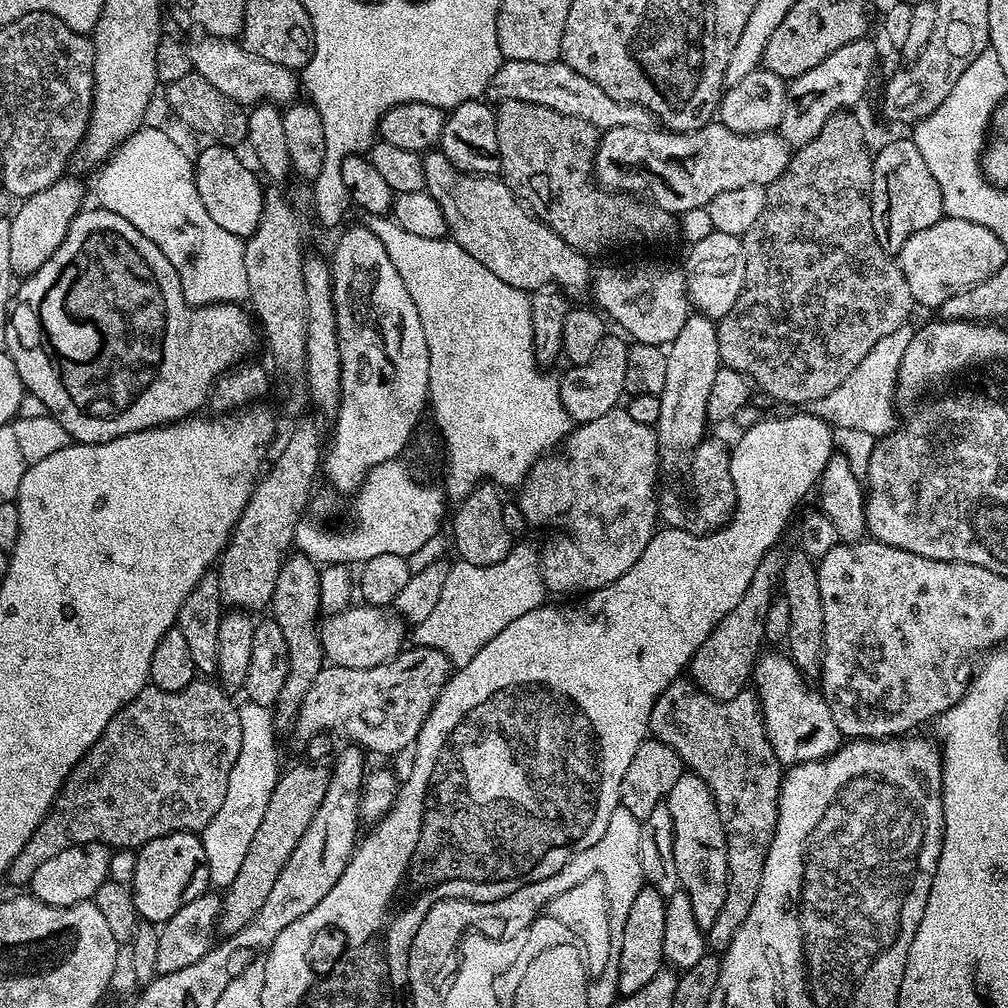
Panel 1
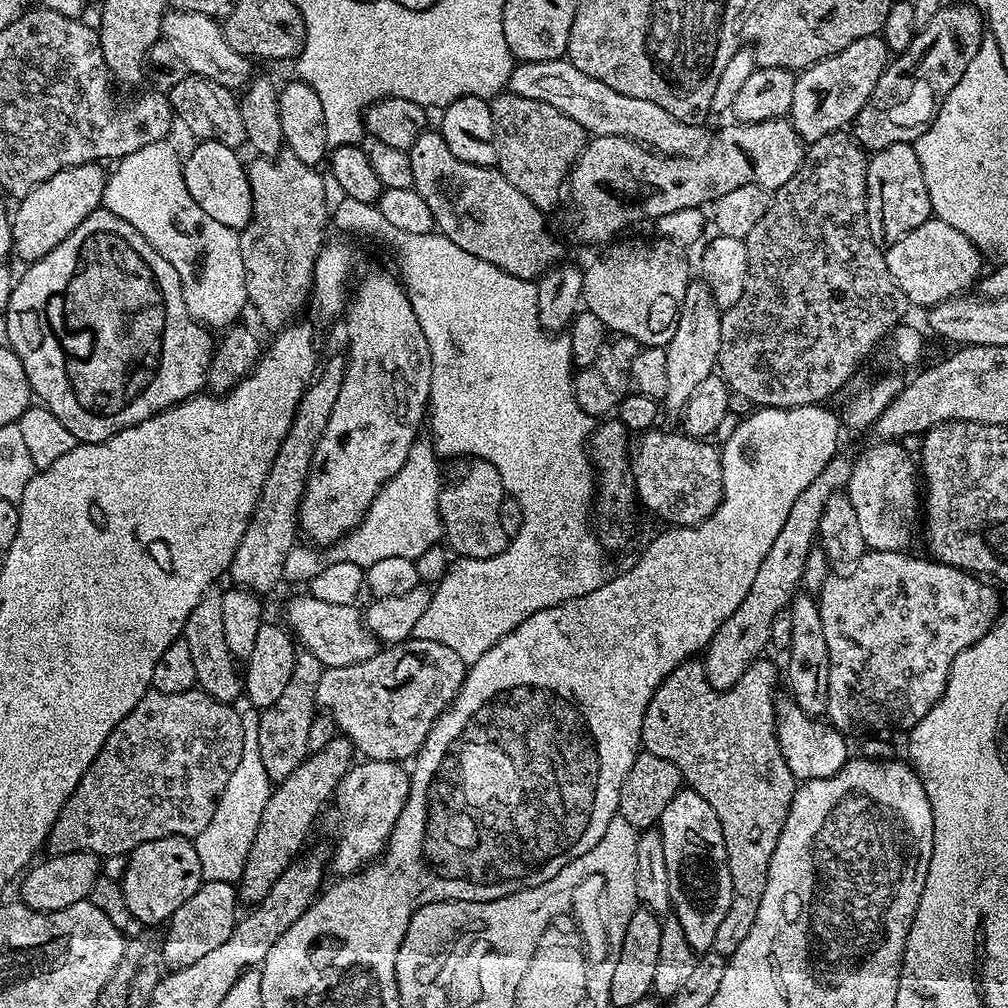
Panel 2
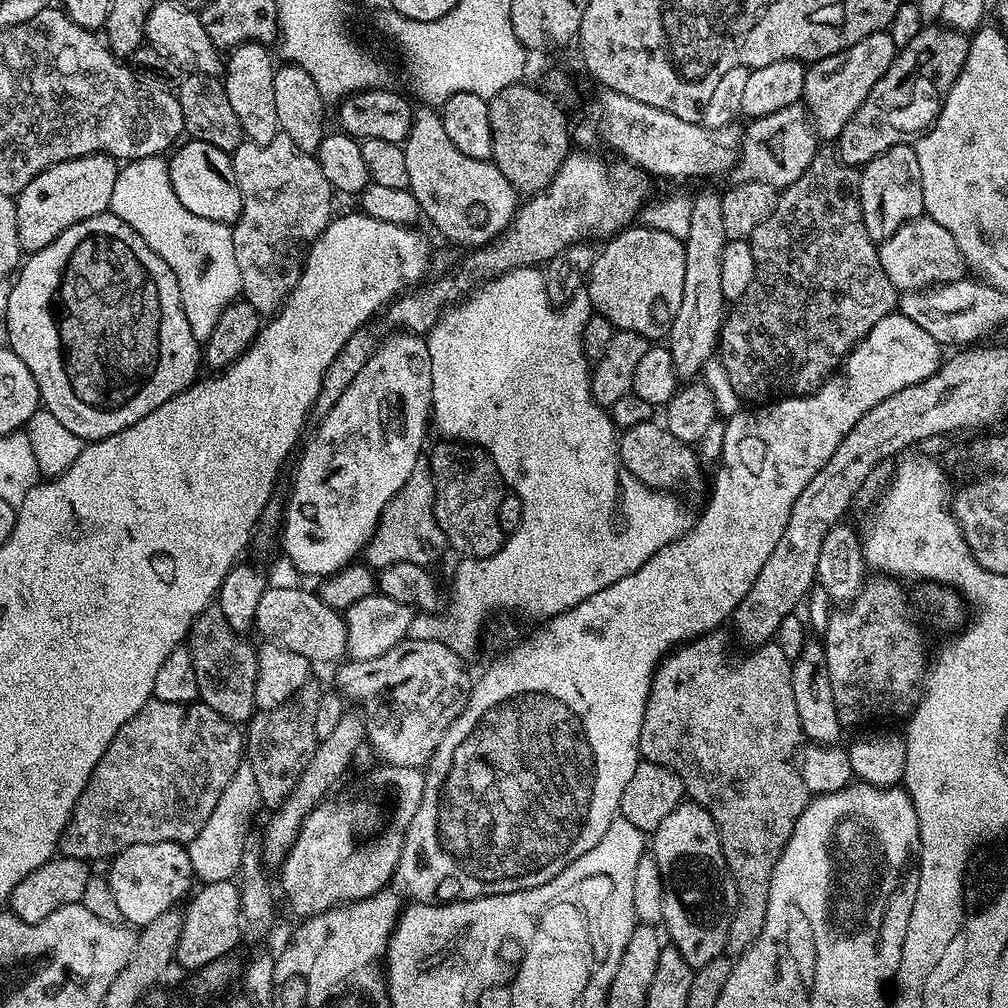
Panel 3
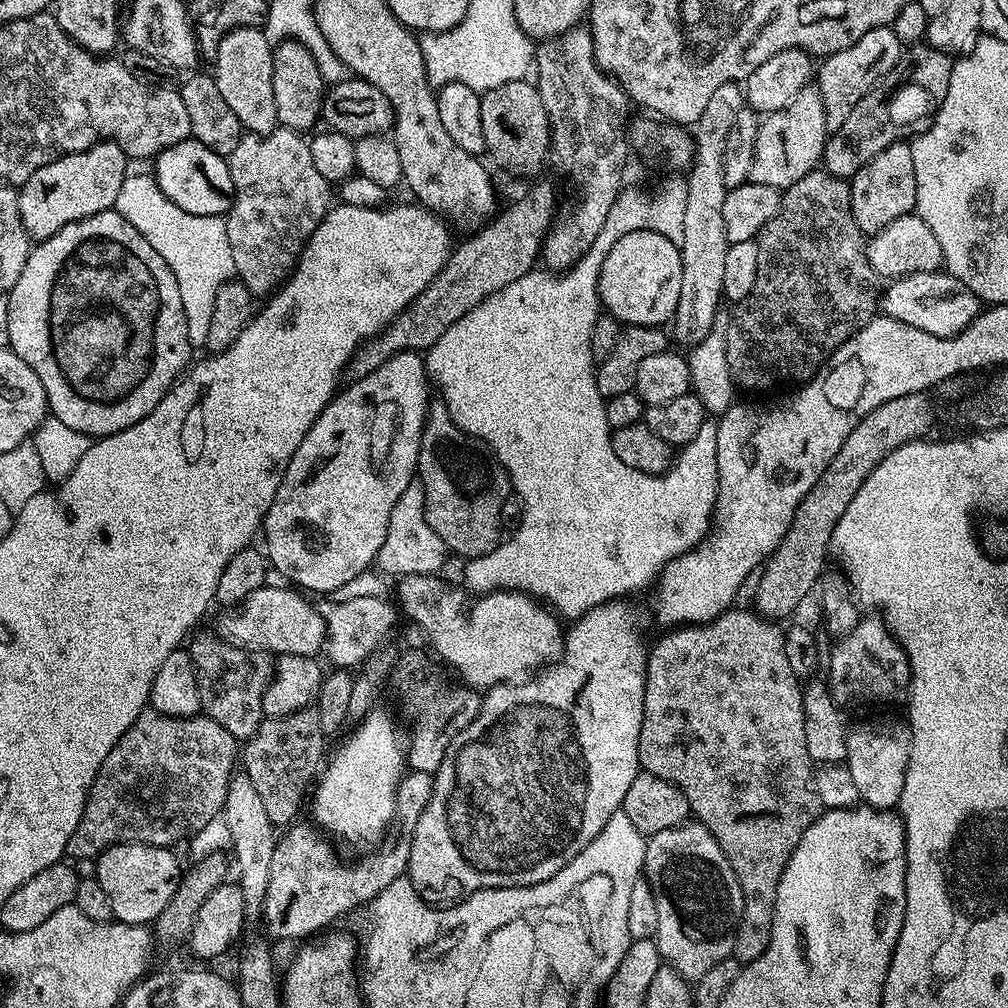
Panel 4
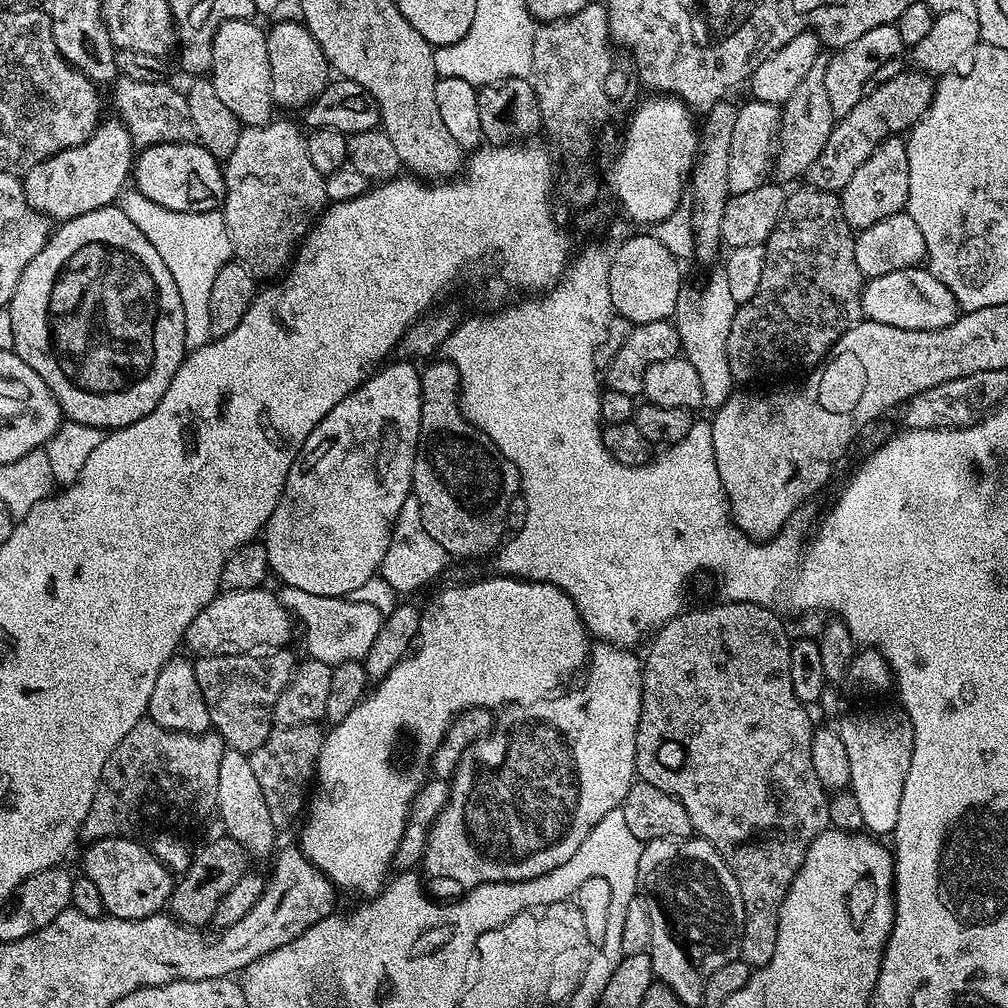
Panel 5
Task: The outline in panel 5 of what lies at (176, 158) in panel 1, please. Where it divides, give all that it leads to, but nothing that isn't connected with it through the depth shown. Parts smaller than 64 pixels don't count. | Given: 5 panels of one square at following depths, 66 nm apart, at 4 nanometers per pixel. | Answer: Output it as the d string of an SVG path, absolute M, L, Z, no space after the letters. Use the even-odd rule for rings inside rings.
M128 190L121 195L118 206L146 234L146 242L158 250L166 270L178 286L178 298L182 298L182 314L186 322L185 349L195 350L213 339L210 334L210 289L214 287L214 277L218 270L233 259L230 246L230 234L226 230L223 211L215 212L179 212L166 210L150 198L143 196L139 190Z

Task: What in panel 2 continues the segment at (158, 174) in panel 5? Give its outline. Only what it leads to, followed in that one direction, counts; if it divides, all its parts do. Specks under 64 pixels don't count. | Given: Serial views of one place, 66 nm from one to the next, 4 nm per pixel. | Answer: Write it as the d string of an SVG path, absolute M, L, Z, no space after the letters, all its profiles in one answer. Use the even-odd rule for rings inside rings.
M201 140L195 146L197 148L182 160L190 198L194 198L194 202L214 218L214 222L222 222L222 226L237 230L244 228L252 217L252 195L245 161L240 161L241 153L230 146L222 146L222 142L209 140Z

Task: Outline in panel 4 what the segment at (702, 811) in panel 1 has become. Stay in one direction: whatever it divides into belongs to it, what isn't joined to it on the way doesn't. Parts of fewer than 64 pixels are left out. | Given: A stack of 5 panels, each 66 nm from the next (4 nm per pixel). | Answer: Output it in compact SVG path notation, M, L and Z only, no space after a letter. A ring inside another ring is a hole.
M685 822L647 837L647 841L642 876L652 887L654 906L658 906L658 930L654 939L661 961L682 974L685 980L695 982L702 978L702 974L706 974L706 970L732 956L736 931L744 909L738 878L726 854L722 854L714 834L710 834L710 830L702 823Z

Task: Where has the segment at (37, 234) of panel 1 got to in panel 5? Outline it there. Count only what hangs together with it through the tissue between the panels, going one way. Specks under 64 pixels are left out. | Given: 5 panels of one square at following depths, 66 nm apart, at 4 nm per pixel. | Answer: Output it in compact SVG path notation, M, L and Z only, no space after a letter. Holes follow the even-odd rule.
M119 118L111 119L105 119L86 142L82 142L70 150L62 150L50 158L38 162L38 166L34 166L24 173L22 183L26 202L30 202L30 206L35 212L39 212L41 216L47 216L49 221L63 222L90 214L90 210L107 208L119 201L126 188L124 183L127 180L129 183L134 172L134 145L122 121Z

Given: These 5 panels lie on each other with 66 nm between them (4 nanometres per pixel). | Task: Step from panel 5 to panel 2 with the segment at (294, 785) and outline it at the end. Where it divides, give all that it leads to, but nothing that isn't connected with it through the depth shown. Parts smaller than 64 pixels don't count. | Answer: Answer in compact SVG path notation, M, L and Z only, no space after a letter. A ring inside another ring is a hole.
M297 651L294 662L294 674L290 674L290 682L286 682L286 690L282 690L278 702L274 706L263 709L259 713L258 747L262 756L262 765L272 782L290 778L298 766L310 755L306 746L306 738L310 738L310 722L318 715L316 695L318 694L318 678L322 678L324 665L314 658L314 654Z

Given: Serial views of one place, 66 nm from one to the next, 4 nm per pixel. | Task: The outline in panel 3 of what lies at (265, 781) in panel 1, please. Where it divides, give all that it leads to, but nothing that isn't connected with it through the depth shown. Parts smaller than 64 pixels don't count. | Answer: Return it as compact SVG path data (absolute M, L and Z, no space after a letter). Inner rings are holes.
M247 762L241 763L219 798L218 805L210 814L206 826L186 846L190 854L192 873L201 883L228 881L237 877L247 847L245 844L251 815L259 806L260 795L253 768Z

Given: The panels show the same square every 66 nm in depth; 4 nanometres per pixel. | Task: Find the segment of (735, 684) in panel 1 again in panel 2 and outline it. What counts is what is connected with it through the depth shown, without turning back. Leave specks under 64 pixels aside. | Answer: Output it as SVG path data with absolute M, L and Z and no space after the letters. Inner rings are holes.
M837 454L822 468L822 472L814 482L806 486L802 494L790 506L790 514L786 514L786 522L778 538L774 538L774 546L766 558L762 558L762 566L758 566L758 574L754 574L754 582L750 582L750 590L746 590L746 598L738 605L738 610L718 626L714 638L702 653L704 673L719 692L724 692L730 686L750 670L755 660L769 651L772 639L770 638L770 626L778 614L785 611L792 603L796 594L801 591L803 570L806 566L807 555L810 554L813 545L817 543L820 523L823 511L830 497L847 487L853 463Z

